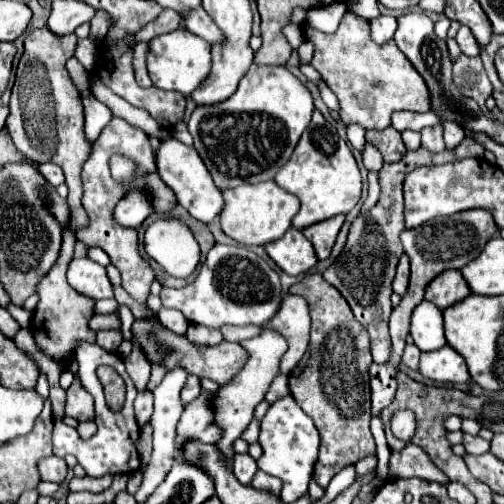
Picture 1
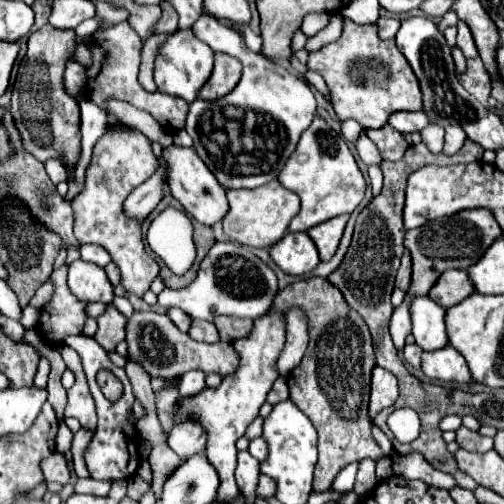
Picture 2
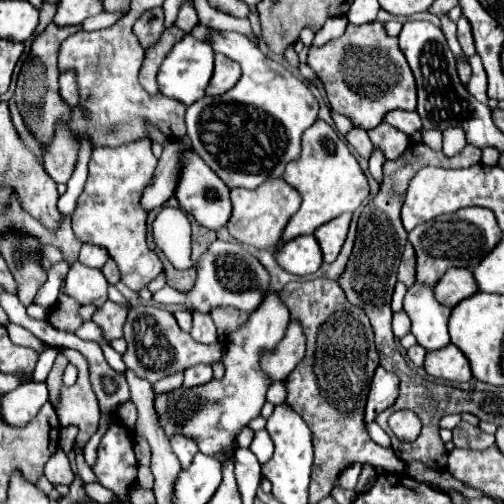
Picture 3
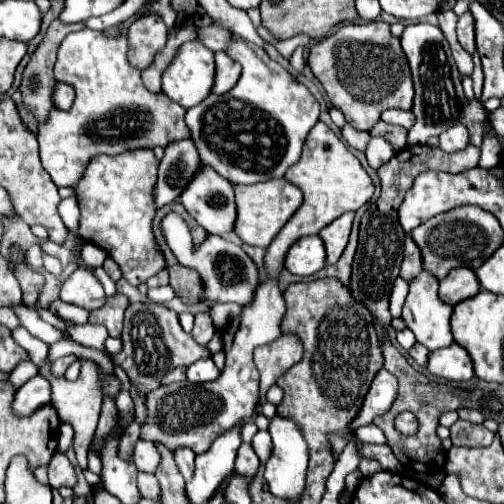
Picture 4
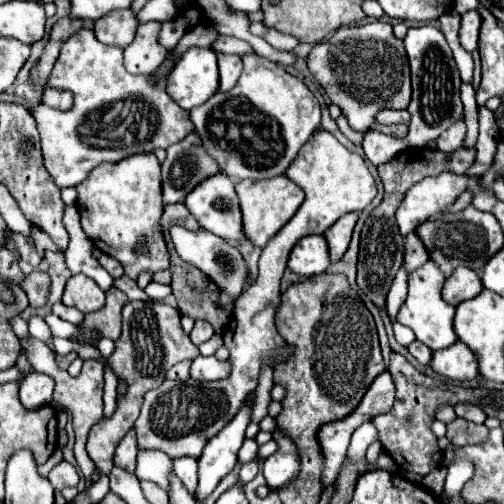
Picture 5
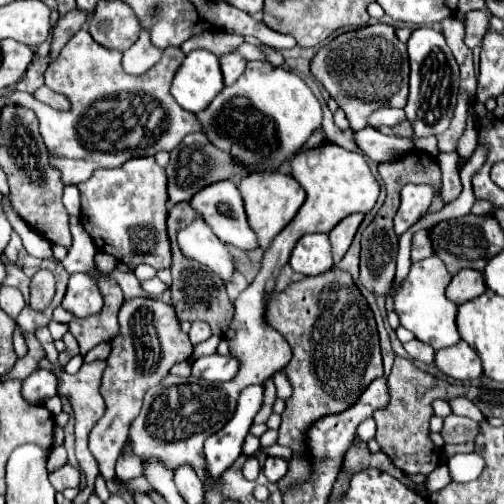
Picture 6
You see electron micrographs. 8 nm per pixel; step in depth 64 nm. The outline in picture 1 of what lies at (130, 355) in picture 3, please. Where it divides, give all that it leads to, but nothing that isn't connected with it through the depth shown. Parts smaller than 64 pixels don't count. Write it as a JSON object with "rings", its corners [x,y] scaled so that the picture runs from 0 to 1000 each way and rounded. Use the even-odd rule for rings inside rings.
{"rings":[[[270,631],[262,643],[262,679],[278,687],[298,722],[321,722],[333,738],[341,738],[349,726],[361,726],[369,738],[389,742],[397,750],[429,754],[437,766],[460,754],[460,746],[484,726],[484,714],[492,714],[492,702],[472,690],[472,683],[437,679],[429,687],[397,687],[377,679],[369,667],[333,655],[313,631]]]}

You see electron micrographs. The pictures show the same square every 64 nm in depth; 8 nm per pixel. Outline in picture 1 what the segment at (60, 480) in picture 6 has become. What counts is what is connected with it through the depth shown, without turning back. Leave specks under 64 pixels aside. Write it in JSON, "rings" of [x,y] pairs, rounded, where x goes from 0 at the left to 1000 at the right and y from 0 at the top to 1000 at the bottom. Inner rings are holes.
{"rings":[[[95,905],[87,913],[79,913],[75,921],[75,933],[79,933],[79,944],[83,952],[95,952],[95,956],[115,956],[123,960],[131,940],[135,940],[135,925],[123,909],[115,905]]]}

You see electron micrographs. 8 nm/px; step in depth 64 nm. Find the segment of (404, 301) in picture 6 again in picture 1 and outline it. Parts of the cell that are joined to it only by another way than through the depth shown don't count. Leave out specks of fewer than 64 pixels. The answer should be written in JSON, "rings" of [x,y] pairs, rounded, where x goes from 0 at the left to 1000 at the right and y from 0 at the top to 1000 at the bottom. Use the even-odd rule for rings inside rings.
{"rings":[[[837,595],[817,619],[813,663],[821,671],[821,683],[837,698],[857,698],[857,694],[885,687],[881,647],[877,647],[877,615],[865,603]]]}

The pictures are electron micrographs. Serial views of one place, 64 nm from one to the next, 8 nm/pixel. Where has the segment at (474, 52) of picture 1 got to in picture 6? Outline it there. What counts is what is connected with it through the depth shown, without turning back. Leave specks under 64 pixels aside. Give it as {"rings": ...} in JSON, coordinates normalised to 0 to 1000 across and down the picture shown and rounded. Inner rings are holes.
{"rings":[[[940,20],[940,24],[929,24],[925,28],[925,75],[921,83],[929,87],[929,95],[944,95],[964,60],[968,60],[968,44],[972,44],[976,28],[968,20]]]}

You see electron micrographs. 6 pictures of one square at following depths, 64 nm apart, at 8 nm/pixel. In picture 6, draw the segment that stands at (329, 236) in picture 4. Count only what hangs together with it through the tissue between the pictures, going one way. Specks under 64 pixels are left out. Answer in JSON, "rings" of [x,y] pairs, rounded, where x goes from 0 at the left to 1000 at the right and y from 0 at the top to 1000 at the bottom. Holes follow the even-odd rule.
{"rings":[[[698,425],[687,429],[659,460],[655,460],[655,480],[659,480],[659,504],[663,504],[663,524],[671,524],[679,516],[679,508],[687,504],[687,496],[698,484],[698,472],[714,448],[714,440],[722,437],[722,425]]]}

